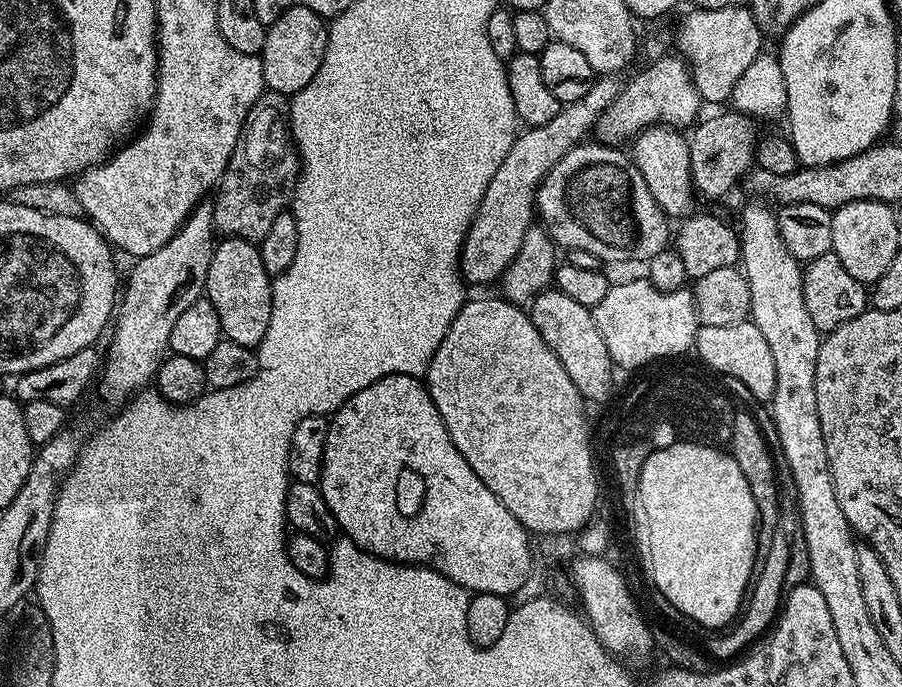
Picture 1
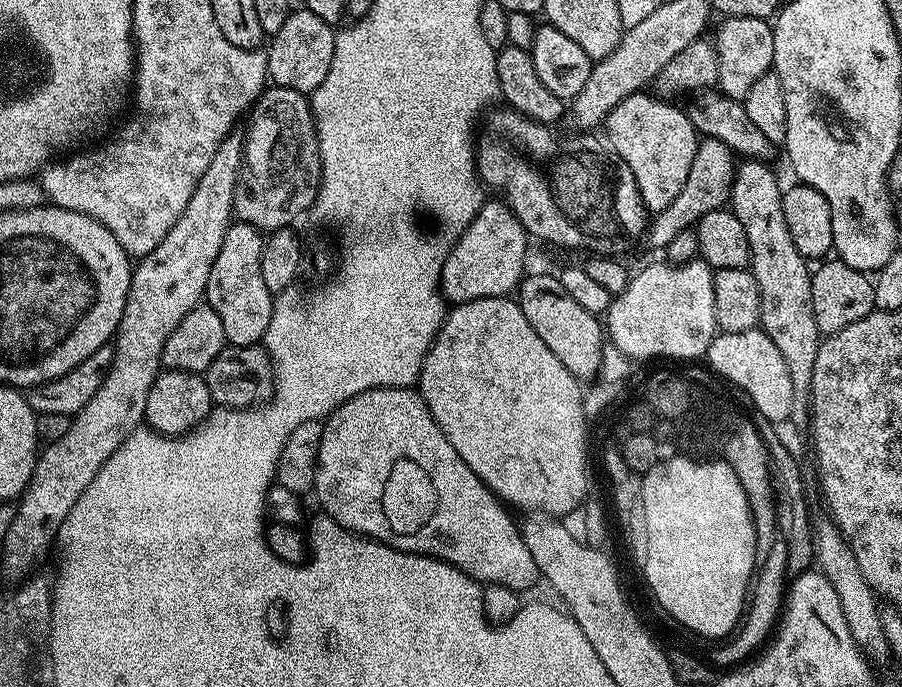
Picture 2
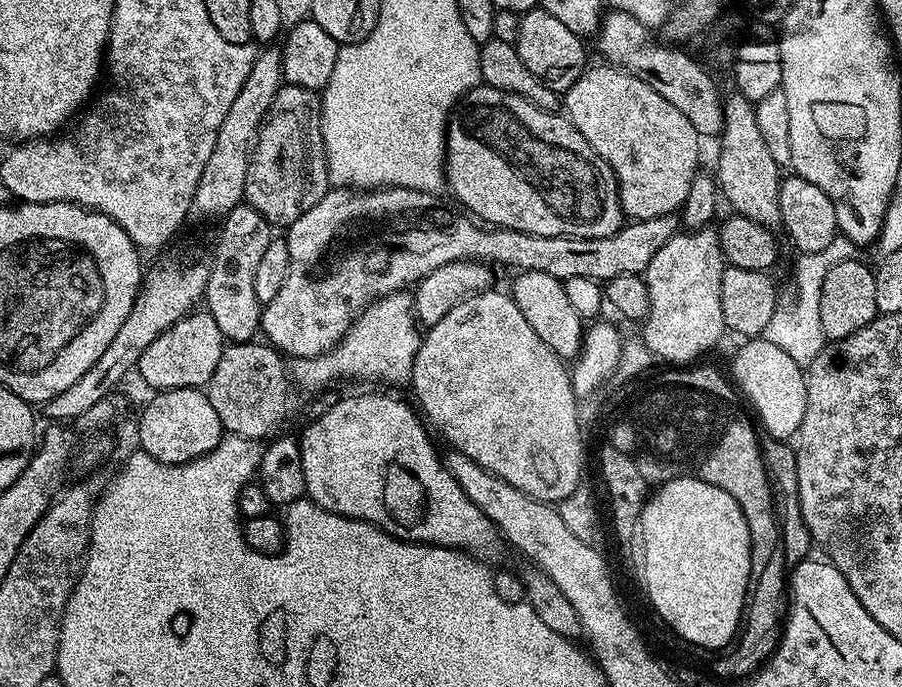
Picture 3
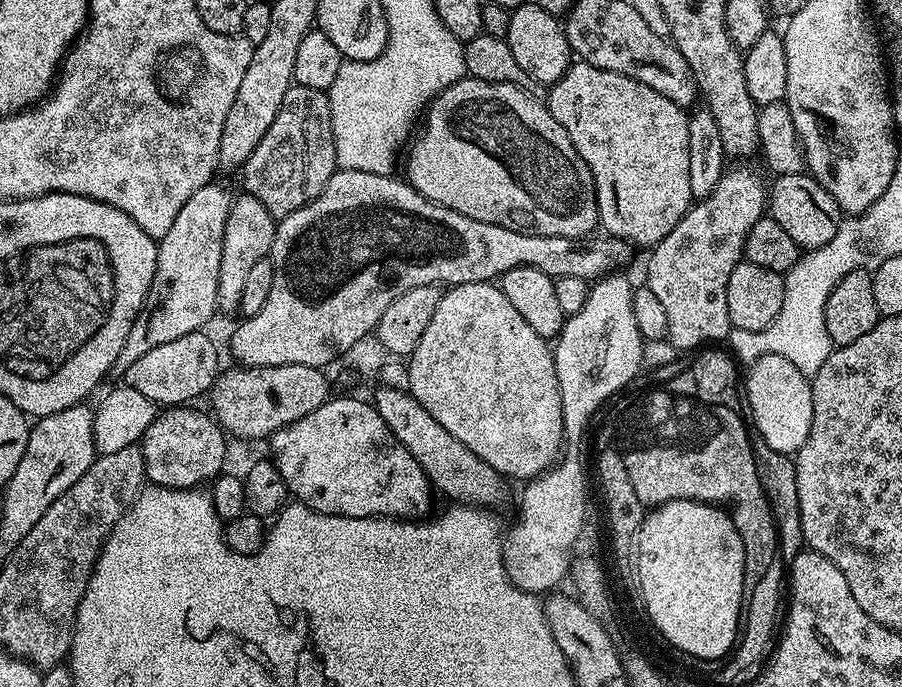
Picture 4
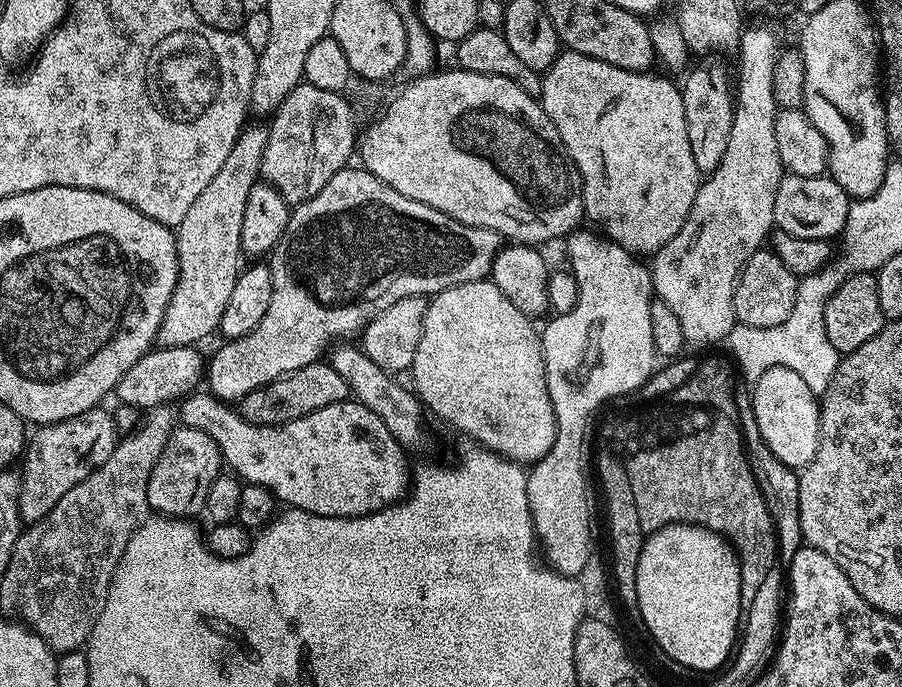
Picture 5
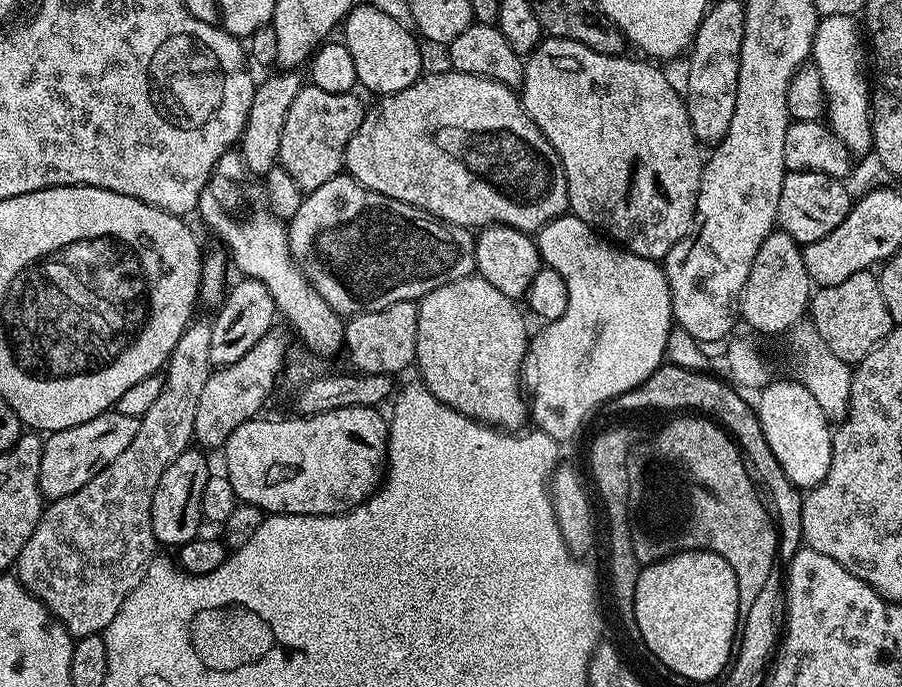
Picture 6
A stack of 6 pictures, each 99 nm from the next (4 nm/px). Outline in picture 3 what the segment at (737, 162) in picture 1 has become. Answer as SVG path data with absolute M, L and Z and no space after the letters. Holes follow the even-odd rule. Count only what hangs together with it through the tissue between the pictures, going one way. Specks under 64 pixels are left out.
M333 187L322 199L314 202L314 206L310 206L302 218L287 225L286 279L274 302L263 305L260 314L263 339L288 358L320 356L323 352L330 352L346 335L357 315L375 300L392 292L401 292L415 285L426 274L438 270L438 266L459 260L479 260L489 266L505 264L520 272L541 272L563 281L590 278L607 282L610 278L618 278L618 274L638 276L648 269L650 258L654 258L654 254L658 254L658 250L662 250L662 246L666 246L666 242L670 242L670 238L678 232L677 217L670 215L625 223L623 228L606 238L574 240L570 236L539 236L509 228L481 226L475 219L459 211L456 213L443 208L436 200L439 199L433 193L409 188L353 190Z

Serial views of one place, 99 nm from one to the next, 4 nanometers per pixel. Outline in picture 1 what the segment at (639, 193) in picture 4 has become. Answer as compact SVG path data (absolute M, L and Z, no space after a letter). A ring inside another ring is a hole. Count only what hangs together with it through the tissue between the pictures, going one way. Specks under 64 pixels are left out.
M667 126L645 128L635 137L632 146L630 159L642 178L646 178L646 186L650 189L650 194L654 194L654 202L658 202L664 215L669 218L687 217L693 211L694 189L690 174L690 150L685 133Z

